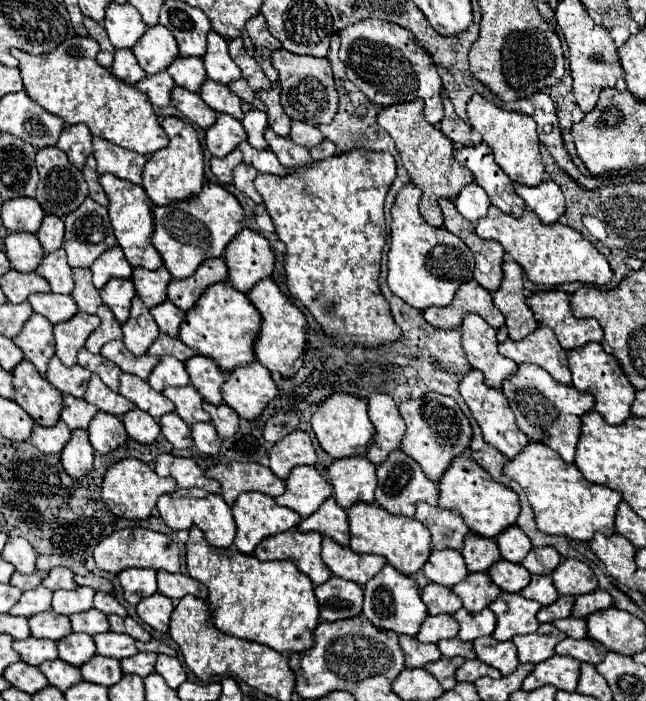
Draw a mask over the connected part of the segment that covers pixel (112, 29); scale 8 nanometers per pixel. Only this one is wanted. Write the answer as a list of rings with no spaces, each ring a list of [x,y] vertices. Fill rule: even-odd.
[[[111,2],[103,26],[115,48],[133,48],[135,42],[143,36],[143,30],[147,30],[139,12],[127,2]]]

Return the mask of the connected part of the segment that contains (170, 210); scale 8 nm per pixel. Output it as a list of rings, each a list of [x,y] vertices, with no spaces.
[[[205,182],[201,192],[183,202],[153,208],[153,246],[173,278],[189,278],[207,258],[221,258],[227,244],[243,228],[243,208],[223,186]]]

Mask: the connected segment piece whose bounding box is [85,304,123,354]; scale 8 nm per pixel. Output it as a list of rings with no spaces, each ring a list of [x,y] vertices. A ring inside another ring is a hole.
[[[101,304],[99,310],[97,310],[97,316],[101,320],[99,328],[87,338],[87,344],[85,348],[93,354],[97,354],[101,350],[103,344],[111,342],[111,340],[121,340],[123,338],[123,332],[121,332],[121,324],[115,320],[113,312],[107,312],[107,308]]]

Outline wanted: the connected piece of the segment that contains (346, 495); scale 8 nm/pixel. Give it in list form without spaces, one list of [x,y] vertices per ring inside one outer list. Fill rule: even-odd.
[[[365,456],[333,460],[329,466],[329,478],[333,486],[333,498],[341,508],[349,508],[357,502],[371,504],[375,500],[375,464],[371,464]]]

